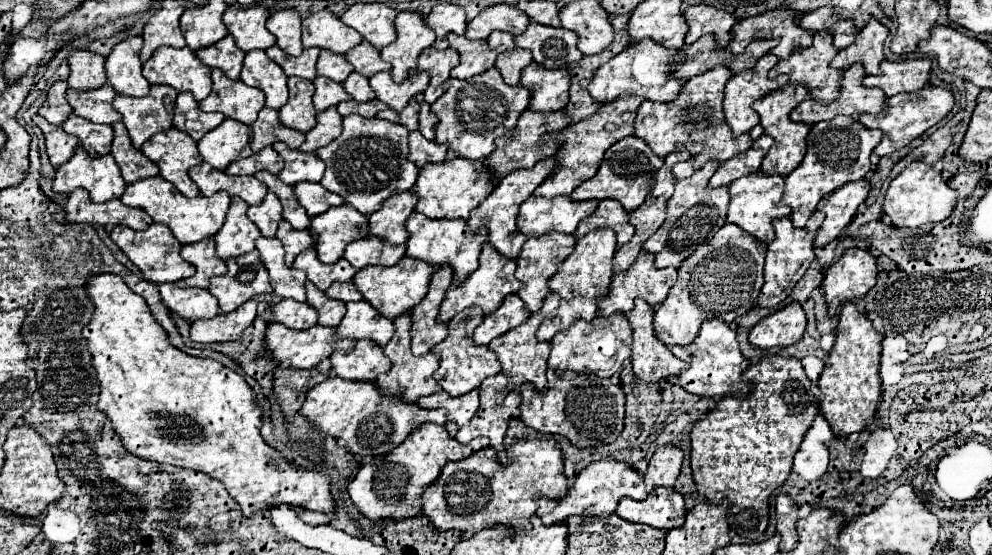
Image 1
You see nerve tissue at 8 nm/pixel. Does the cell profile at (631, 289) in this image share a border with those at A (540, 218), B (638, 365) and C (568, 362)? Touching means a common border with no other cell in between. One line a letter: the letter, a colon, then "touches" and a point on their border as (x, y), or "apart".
A: apart
B: touches (641, 299)
C: touches (613, 314)

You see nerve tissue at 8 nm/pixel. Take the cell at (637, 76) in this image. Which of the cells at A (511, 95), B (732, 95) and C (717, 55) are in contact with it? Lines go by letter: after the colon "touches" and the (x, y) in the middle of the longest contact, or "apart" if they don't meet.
A: apart
B: apart
C: touches (674, 69)

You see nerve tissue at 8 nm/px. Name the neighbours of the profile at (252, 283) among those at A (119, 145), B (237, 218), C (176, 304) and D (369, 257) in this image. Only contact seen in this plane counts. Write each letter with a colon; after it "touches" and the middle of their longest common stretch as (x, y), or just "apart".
A: apart
B: touches (239, 255)
C: touches (216, 298)
D: apart

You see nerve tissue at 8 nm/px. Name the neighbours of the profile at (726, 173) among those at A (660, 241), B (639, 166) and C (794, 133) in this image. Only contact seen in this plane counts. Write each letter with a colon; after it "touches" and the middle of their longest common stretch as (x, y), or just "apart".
A: touches (711, 177)
B: apart
C: touches (768, 149)

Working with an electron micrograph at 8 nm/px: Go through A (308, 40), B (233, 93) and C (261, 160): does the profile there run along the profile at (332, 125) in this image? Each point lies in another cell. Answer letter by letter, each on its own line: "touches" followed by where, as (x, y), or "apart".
A: apart
B: apart
C: apart

